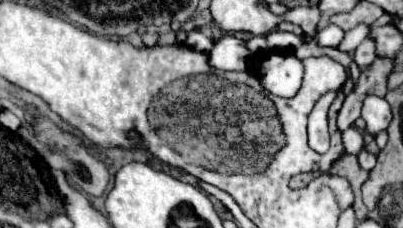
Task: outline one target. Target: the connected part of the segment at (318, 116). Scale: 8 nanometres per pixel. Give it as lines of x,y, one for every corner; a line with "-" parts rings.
327,92
325,96
321,96
321,100
315,104
315,108
309,116
309,146
319,154
325,154
329,150
328,111
329,104
333,102
335,96
337,96
337,92

